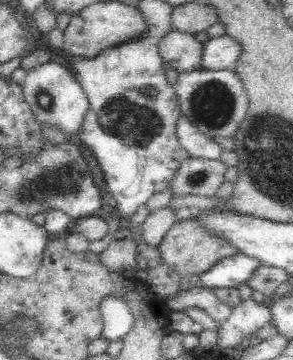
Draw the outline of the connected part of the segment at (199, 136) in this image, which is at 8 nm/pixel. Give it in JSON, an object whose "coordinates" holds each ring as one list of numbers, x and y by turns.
{"coordinates":[[184,115,178,120,176,131,178,131,177,137,179,138,180,146,192,158,218,160,222,151,226,151,216,141,218,136,210,136,198,131,196,126]]}

